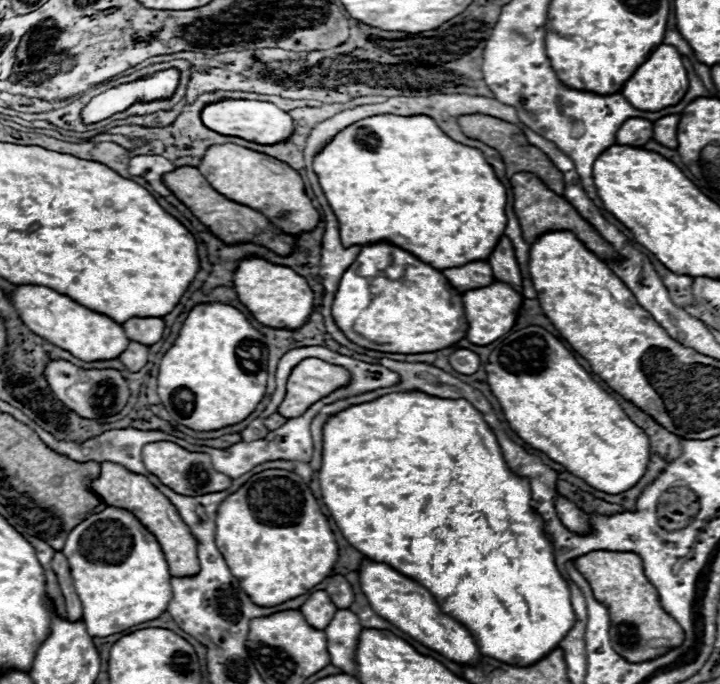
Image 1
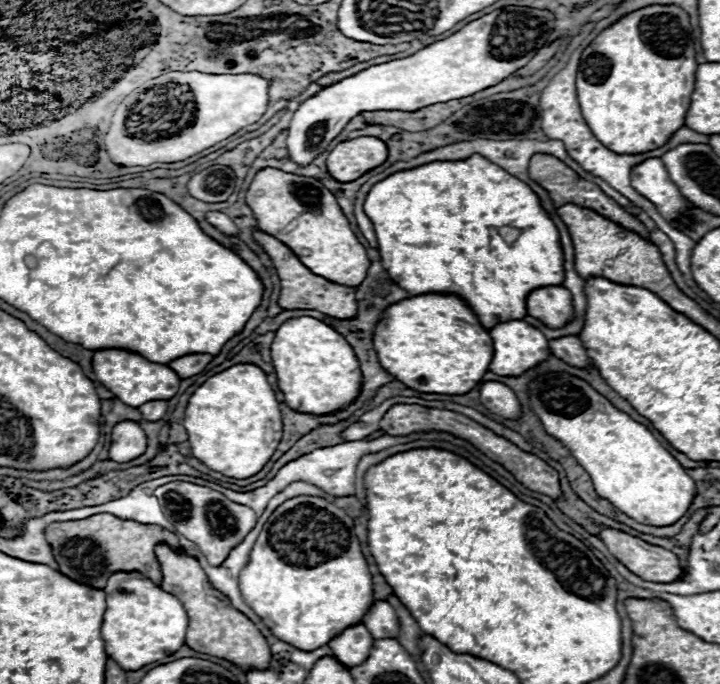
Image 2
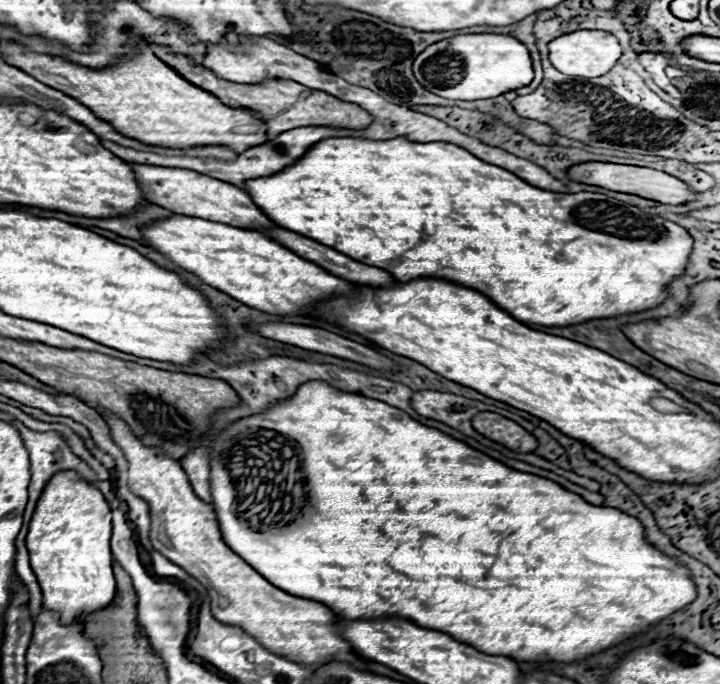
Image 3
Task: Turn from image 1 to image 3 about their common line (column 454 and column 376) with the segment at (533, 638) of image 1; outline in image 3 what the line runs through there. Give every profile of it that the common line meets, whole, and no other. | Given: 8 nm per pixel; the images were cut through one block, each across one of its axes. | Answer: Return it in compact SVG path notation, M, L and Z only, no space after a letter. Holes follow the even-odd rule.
M308 382L306 386L300 386L292 398L268 408L268 412L242 418L236 424L228 426L212 442L210 466L210 486L214 500L212 504L220 522L222 540L228 544L228 548L234 550L244 562L248 562L276 588L292 596L322 602L344 620L376 620L382 616L410 618L410 622L422 628L454 636L454 640L464 642L484 654L508 656L516 662L528 664L570 664L590 658L634 638L640 632L650 630L650 626L682 610L682 606L688 606L696 598L696 588L690 572L674 558L650 546L644 538L644 526L636 518L630 518L628 514L622 514L614 508L592 506L582 496L564 490L552 480L512 470L502 462L496 462L490 456L466 446L464 442L412 420L404 410L398 410L374 398L334 390L326 386L326 382Z

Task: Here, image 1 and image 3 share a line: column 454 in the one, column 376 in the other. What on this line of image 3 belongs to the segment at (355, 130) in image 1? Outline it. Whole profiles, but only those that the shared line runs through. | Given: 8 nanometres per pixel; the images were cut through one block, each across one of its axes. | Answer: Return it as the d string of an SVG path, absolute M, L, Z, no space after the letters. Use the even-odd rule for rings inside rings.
M328 138L314 144L294 166L274 174L272 178L256 178L246 184L246 192L254 200L258 208L262 208L278 226L286 230L294 230L298 234L306 234L306 238L318 238L318 242L326 242L326 246L334 246L334 250L342 250L342 254L350 254L350 258L358 258L358 262L366 262L368 266L378 266L388 270L398 282L412 282L416 278L442 278L456 282L458 286L472 288L486 298L490 298L498 308L510 312L510 316L526 326L570 326L588 320L616 318L624 314L636 314L644 310L652 310L660 306L668 298L668 284L684 274L688 266L688 258L694 246L694 238L678 224L662 218L650 216L638 206L620 202L606 194L596 192L576 192L576 194L560 194L552 190L536 188L512 172L498 168L494 164L482 162L474 154L456 144L446 142L410 142L406 138L392 140L362 140L362 138Z

